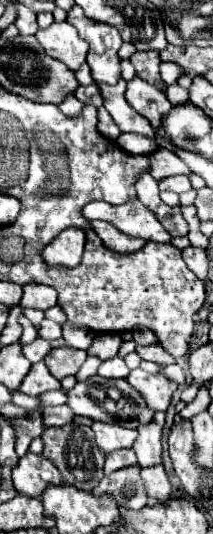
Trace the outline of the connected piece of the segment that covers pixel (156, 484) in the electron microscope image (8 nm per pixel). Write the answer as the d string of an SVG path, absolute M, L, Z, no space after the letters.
M154 465L154 467L142 469L140 477L144 481L146 495L150 499L156 499L156 501L168 501L168 499L172 499L172 487L170 487L170 481L168 481L166 471L164 471L162 465Z

